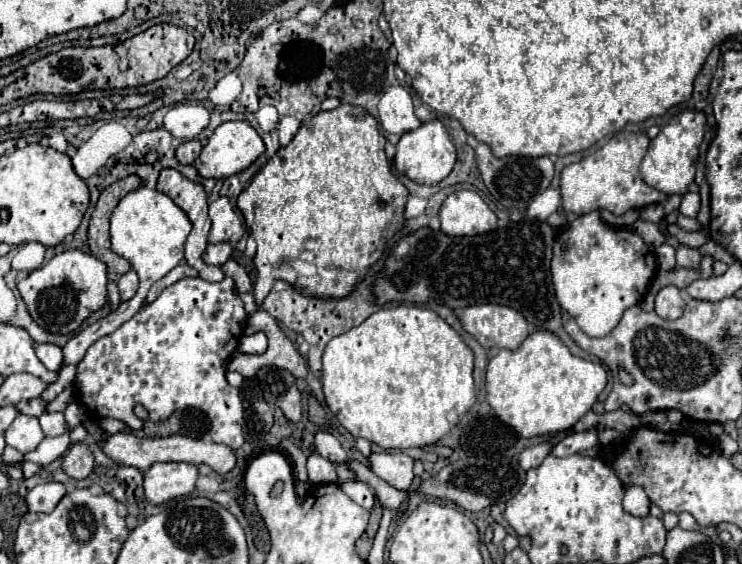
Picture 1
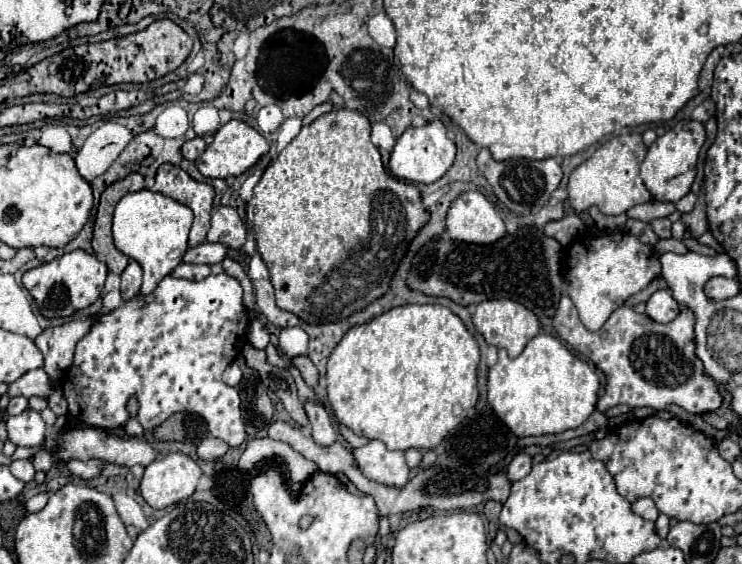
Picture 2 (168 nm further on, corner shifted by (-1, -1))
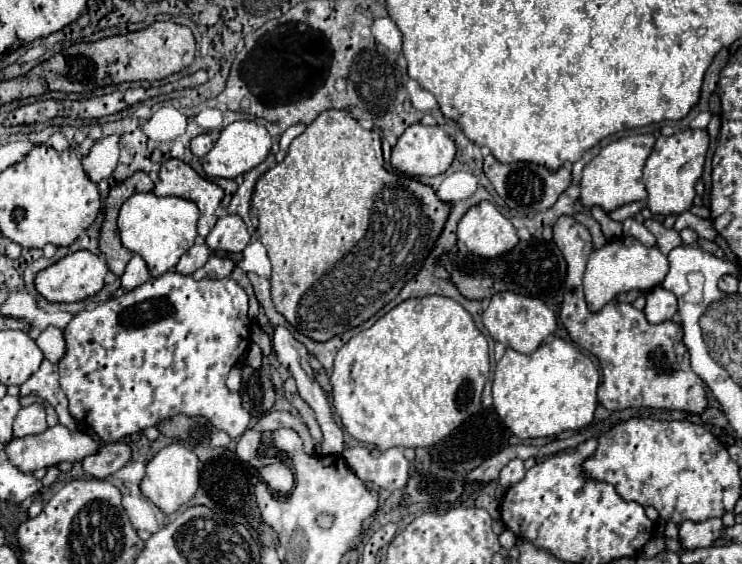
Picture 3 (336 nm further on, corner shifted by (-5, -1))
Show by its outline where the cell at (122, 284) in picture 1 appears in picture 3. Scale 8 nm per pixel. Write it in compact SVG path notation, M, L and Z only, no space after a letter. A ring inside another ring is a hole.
M135 254L135 256L129 260L129 264L127 264L127 268L125 268L123 276L121 276L121 288L123 288L125 292L129 292L129 290L141 286L141 284L147 282L147 280L149 280L147 264L145 264L145 260L143 260L141 256Z

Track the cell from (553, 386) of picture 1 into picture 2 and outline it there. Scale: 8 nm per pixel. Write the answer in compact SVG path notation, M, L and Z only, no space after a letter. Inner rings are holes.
M537 334L527 348L517 358L509 358L505 350L499 350L499 360L493 368L489 368L489 384L487 384L487 400L493 412L507 424L507 428L515 436L543 436L543 434L559 434L569 428L581 426L597 404L599 376L591 370L591 366L573 356L567 346L553 334Z

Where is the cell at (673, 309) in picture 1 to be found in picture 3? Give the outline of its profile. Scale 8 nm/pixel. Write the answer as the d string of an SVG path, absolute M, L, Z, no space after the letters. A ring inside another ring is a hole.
M657 286L651 292L647 292L645 316L651 324L671 320L675 316L675 312L677 312L677 298L673 292L665 290L663 286Z

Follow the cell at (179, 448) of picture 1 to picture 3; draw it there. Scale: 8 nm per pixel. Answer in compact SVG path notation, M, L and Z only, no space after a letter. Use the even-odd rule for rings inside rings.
M57 424L53 428L47 428L43 434L37 436L25 436L25 438L13 438L7 446L5 452L9 456L9 460L21 470L21 472L33 472L39 468L49 468L55 466L59 462L81 462L81 458L87 458L89 454L97 454L97 450L101 450L101 444L91 438L85 432L79 430L67 430L65 426Z

